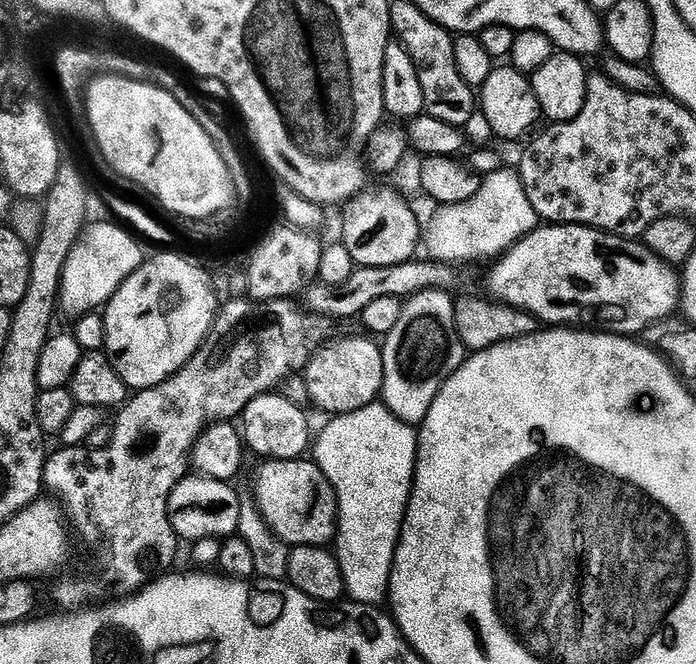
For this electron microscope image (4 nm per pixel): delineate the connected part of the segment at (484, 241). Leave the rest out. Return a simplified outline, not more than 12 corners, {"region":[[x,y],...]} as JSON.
{"region":[[519,173],[483,177],[422,230],[431,259],[496,258],[540,219]]}

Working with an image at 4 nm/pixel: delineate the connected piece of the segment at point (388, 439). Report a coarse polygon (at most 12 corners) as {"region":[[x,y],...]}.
{"region":[[382,402],[333,416],[314,463],[336,491],[355,603],[388,599],[413,425]]}

